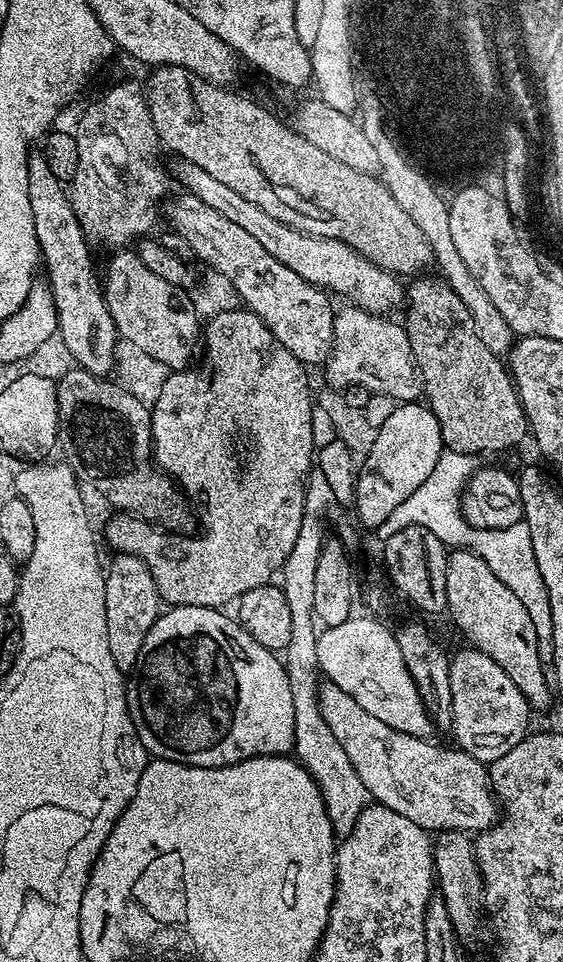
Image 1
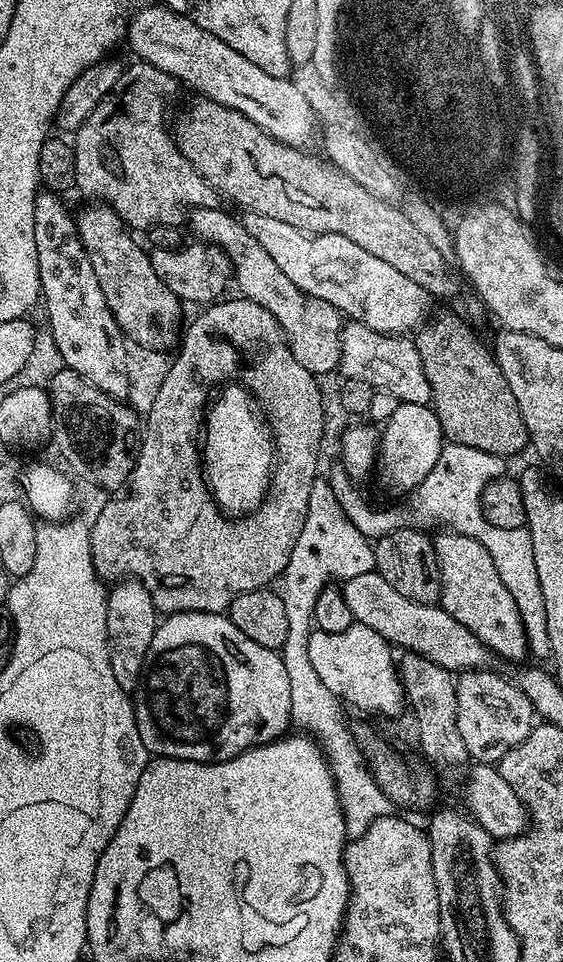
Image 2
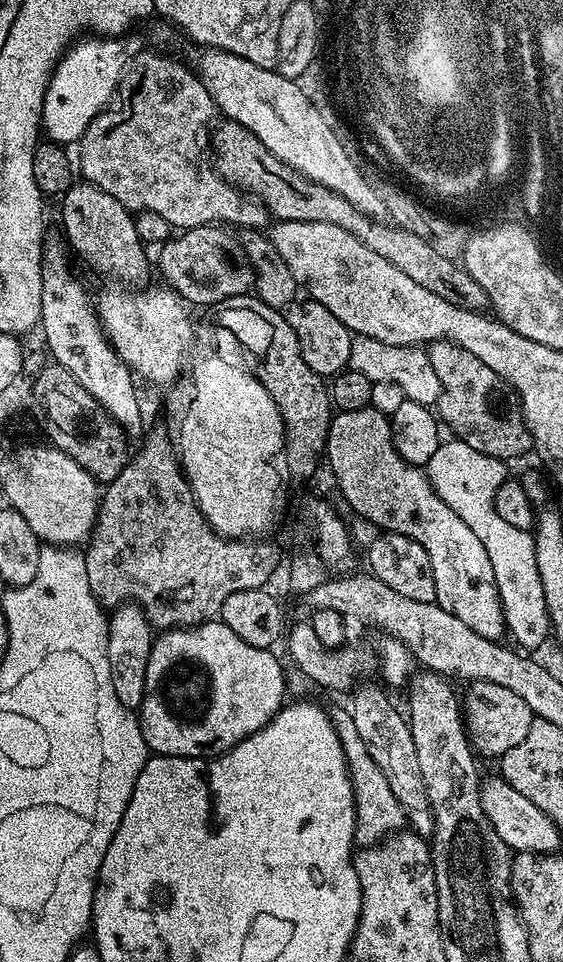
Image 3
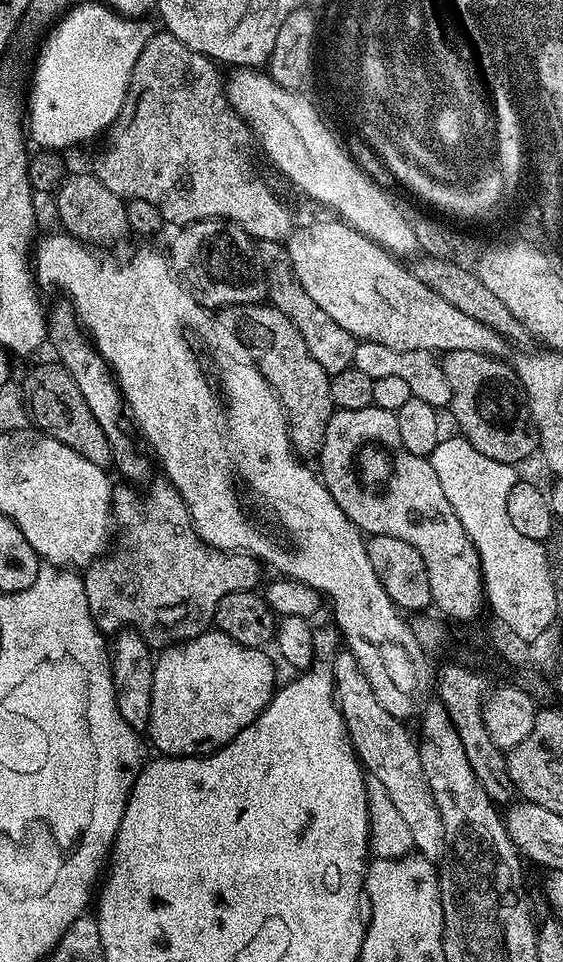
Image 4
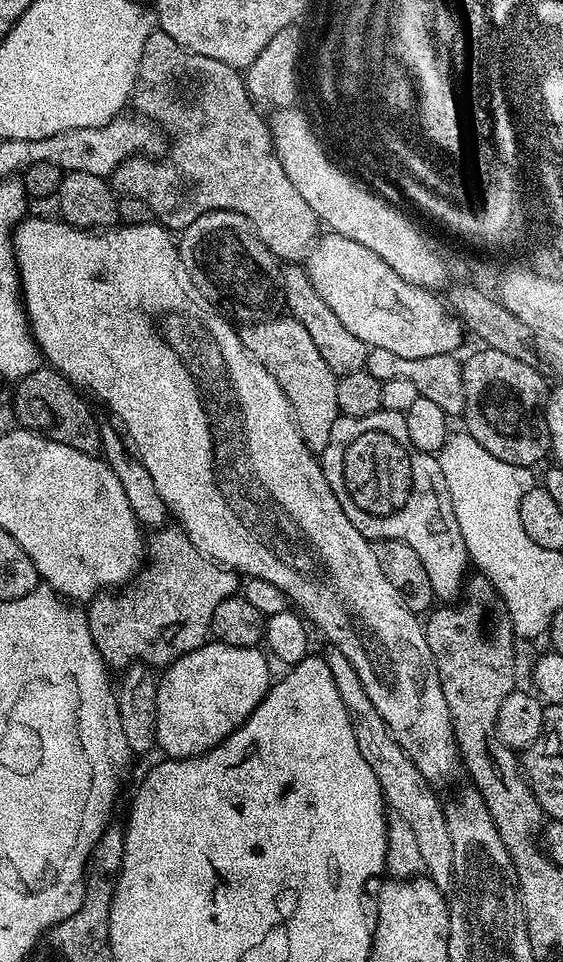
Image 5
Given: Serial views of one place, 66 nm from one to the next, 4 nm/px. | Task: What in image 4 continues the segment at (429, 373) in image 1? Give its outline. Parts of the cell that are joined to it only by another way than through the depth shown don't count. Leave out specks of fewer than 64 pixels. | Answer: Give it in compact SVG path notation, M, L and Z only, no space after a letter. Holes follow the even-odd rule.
M466 350L446 352L442 356L452 391L450 413L460 427L457 428L459 435L468 440L478 454L486 454L486 458L494 458L494 462L516 466L519 460L537 455L538 433L528 412L528 397L516 379L513 365L504 362L484 352Z

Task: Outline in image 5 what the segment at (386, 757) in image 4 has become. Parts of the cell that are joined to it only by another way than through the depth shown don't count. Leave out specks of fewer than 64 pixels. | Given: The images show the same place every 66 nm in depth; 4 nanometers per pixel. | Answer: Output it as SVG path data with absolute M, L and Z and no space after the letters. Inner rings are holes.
M329 647L326 662L330 666L330 674L334 674L334 686L338 686L338 694L352 720L352 729L358 742L358 750L362 750L362 758L366 758L370 770L374 770L374 778L378 778L380 788L384 791L387 807L395 815L410 826L414 839L418 841L418 851L422 854L423 871L427 879L433 880L437 888L444 890L452 883L452 863L454 850L450 847L450 830L444 817L445 805L440 804L433 785L418 770L416 763L406 755L402 746L390 734L382 714L370 702L370 694L362 686L362 678L358 678L358 670L350 666L350 658L342 654L342 650Z

